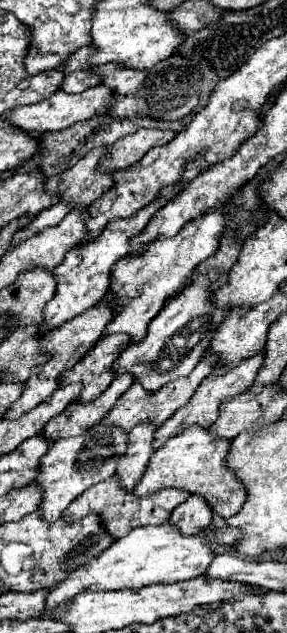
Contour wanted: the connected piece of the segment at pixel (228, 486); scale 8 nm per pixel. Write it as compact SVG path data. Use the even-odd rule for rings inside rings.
M198 424L194 428L186 428L186 432L170 438L162 448L154 452L146 474L134 488L134 494L146 496L160 488L180 488L190 494L204 496L212 504L214 512L222 518L234 516L244 506L248 492L246 486L234 476L234 472L226 464L230 444L232 440L220 440L208 428L198 428Z

